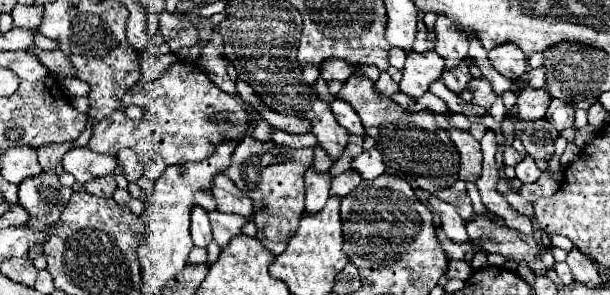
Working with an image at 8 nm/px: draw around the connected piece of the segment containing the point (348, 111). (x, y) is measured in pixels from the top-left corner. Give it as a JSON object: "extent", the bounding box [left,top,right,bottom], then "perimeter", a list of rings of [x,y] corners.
{"extent":[331,99,365,135],"perimeter":[[[335,99],[335,101],[331,103],[331,111],[333,111],[337,123],[339,123],[341,127],[345,127],[349,133],[365,135],[363,123],[361,123],[359,115],[353,111],[353,107],[349,107],[349,103],[345,103],[345,101],[341,101],[341,99]]]}

